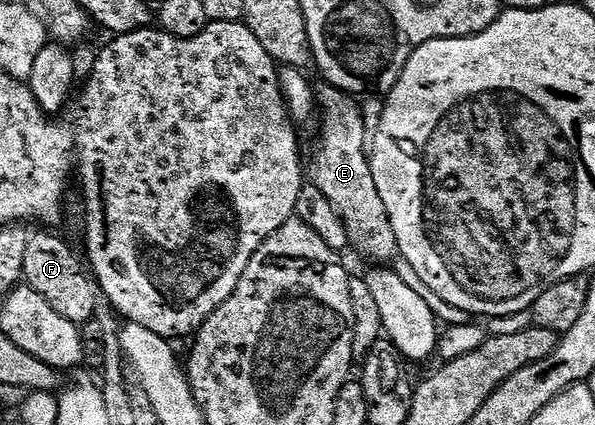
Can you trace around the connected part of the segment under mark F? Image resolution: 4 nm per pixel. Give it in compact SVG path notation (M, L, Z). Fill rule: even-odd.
M31 233L28 253L24 256L24 282L40 292L40 296L44 296L44 300L48 300L48 304L60 312L60 316L79 324L94 321L98 287L88 273L79 251L77 254L60 235Z

